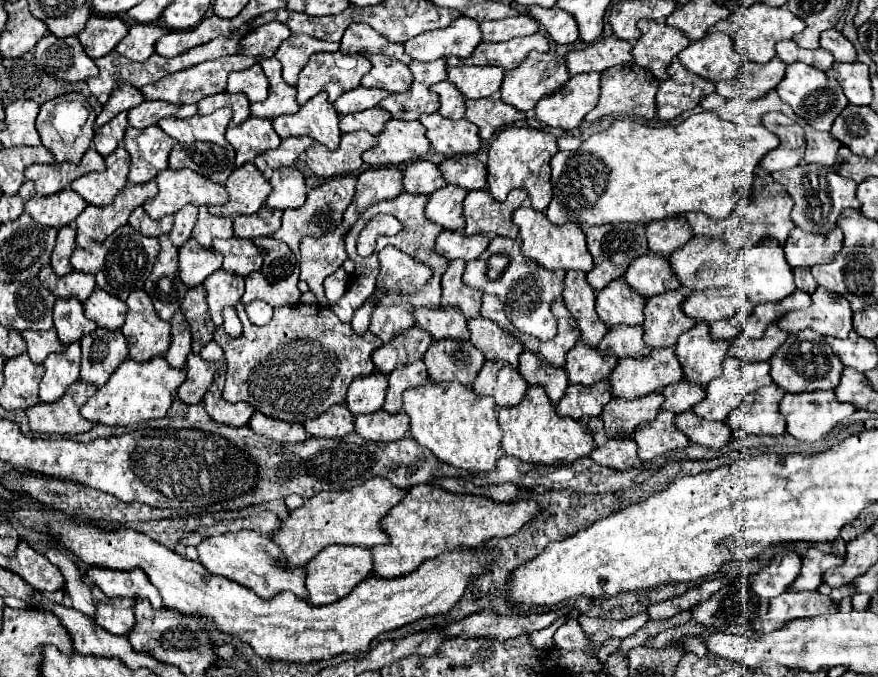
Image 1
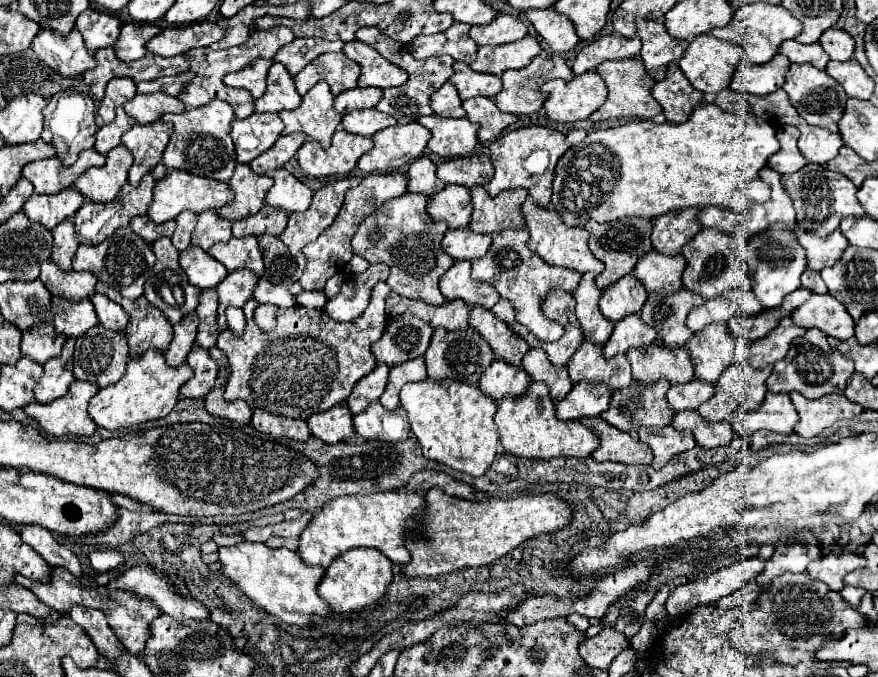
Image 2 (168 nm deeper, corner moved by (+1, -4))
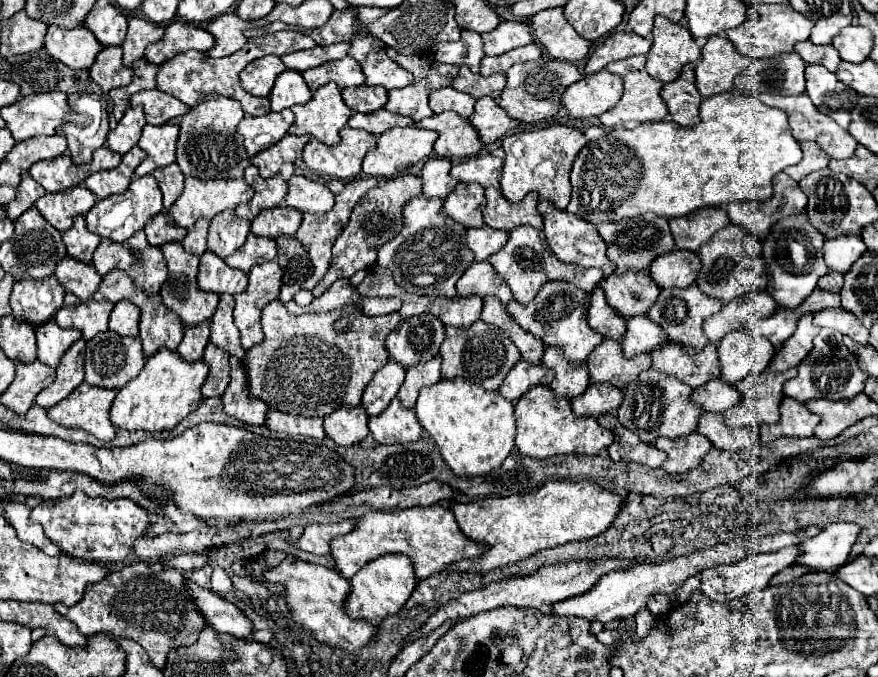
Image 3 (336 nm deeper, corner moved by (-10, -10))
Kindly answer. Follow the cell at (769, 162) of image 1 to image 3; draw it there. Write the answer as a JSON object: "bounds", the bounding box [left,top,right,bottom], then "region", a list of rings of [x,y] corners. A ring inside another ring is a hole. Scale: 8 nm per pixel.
{"bounds":[785,141,829,181],"region":[[[801,141],[801,149],[803,149],[803,159],[801,159],[801,163],[785,169],[785,173],[787,173],[791,179],[795,179],[795,181],[803,179],[805,175],[809,175],[809,173],[813,173],[813,171],[825,169],[827,163],[829,163],[829,157],[823,155],[823,149],[821,149],[817,143]]]}

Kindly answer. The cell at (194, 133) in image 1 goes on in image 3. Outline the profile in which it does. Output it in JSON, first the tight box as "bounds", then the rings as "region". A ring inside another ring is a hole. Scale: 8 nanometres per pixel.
{"bounds":[177,93,249,179],"region":[[[219,93],[207,95],[199,105],[191,107],[187,115],[181,115],[179,121],[179,139],[177,139],[177,165],[185,175],[199,179],[241,179],[249,157],[243,147],[243,135],[237,133],[237,125],[243,119],[243,109],[239,101],[223,97]]]}

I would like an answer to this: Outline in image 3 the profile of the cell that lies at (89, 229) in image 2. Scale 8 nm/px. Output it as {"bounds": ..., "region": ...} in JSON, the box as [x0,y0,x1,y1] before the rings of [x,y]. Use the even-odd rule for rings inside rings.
{"bounds":[85,175,163,241],"region":[[[145,175],[145,177],[135,177],[125,193],[111,195],[95,203],[85,219],[87,219],[87,229],[97,233],[99,237],[107,237],[113,241],[127,241],[135,231],[143,229],[145,223],[161,211],[163,211],[163,203],[159,195],[159,185],[155,183],[153,175]]]}

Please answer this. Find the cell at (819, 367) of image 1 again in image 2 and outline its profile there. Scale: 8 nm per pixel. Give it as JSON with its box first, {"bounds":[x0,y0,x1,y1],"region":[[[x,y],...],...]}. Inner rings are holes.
{"bounds":[766,329,854,399],"region":[[[808,329],[802,337],[796,337],[796,341],[792,341],[786,357],[774,365],[774,371],[768,377],[766,385],[772,393],[798,391],[808,399],[816,399],[828,393],[842,393],[852,373],[854,373],[852,361],[840,355],[836,349],[832,349],[822,331]]]}

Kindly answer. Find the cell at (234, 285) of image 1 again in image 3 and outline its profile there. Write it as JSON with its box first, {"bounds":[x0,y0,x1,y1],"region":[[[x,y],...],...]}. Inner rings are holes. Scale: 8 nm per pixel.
{"bounds":[235,261,281,349],"region":[[[277,261],[255,265],[249,271],[249,285],[243,293],[235,295],[235,325],[241,331],[241,345],[251,349],[263,341],[261,311],[267,303],[275,301],[281,291],[281,267]]]}

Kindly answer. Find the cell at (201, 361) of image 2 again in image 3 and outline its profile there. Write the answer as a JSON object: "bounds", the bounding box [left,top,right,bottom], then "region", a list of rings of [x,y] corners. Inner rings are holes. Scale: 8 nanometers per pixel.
{"bounds":[201,343,229,397],"region":[[[209,343],[203,361],[209,365],[209,375],[201,387],[203,397],[221,397],[229,383],[229,353]]]}

